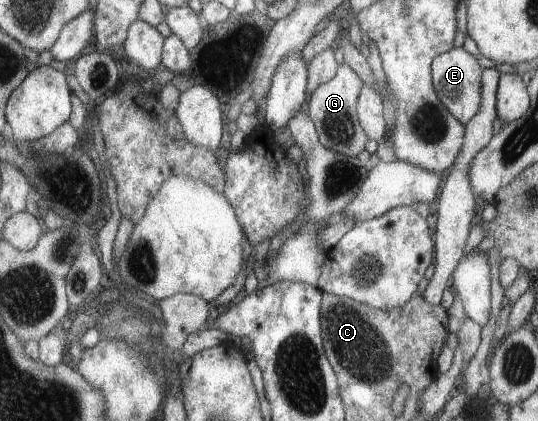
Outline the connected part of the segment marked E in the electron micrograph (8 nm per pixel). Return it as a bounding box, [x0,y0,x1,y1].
[430,47,481,125]

